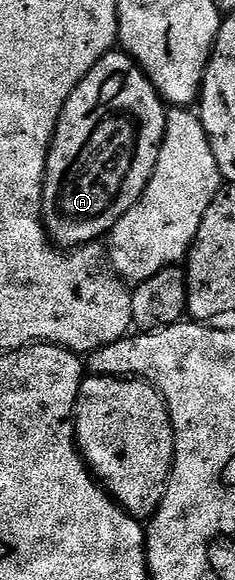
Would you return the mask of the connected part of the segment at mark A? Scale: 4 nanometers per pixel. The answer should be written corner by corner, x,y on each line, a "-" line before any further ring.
112,52
104,56
84,76
81,84
77,84
77,88
73,88
73,92
69,96
69,100
65,104
65,108
55,125
55,134
51,138
51,147
47,153
47,171
43,177
43,227
47,229
47,237
56,246
60,248
74,248
98,243
102,239
99,237
102,234
103,237
110,235
111,230
117,224
117,220
121,220
121,216
125,216
125,212
129,212
129,208
133,208
133,204
137,204
137,200
143,195
149,180
153,176
155,165
157,164
157,156
163,147
163,137
167,127
167,112
168,107
163,99
160,98
159,91
156,90
155,85
149,81
146,72
126,52

